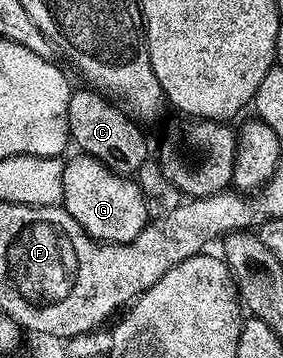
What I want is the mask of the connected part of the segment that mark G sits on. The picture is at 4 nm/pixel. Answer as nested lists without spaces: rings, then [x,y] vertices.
[[[76,155],[69,157],[63,171],[63,195],[61,205],[83,227],[83,231],[93,240],[107,245],[122,245],[139,231],[143,231],[151,217],[151,209],[147,204],[136,180],[123,177],[106,167],[102,161],[94,157]]]

